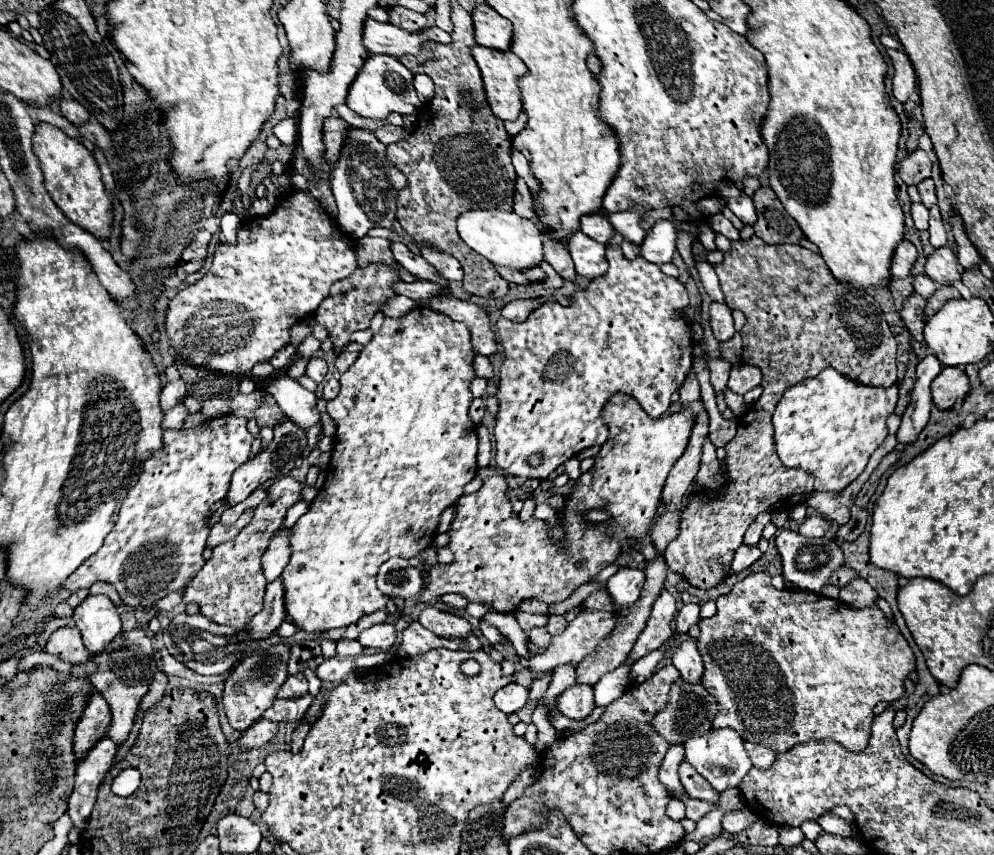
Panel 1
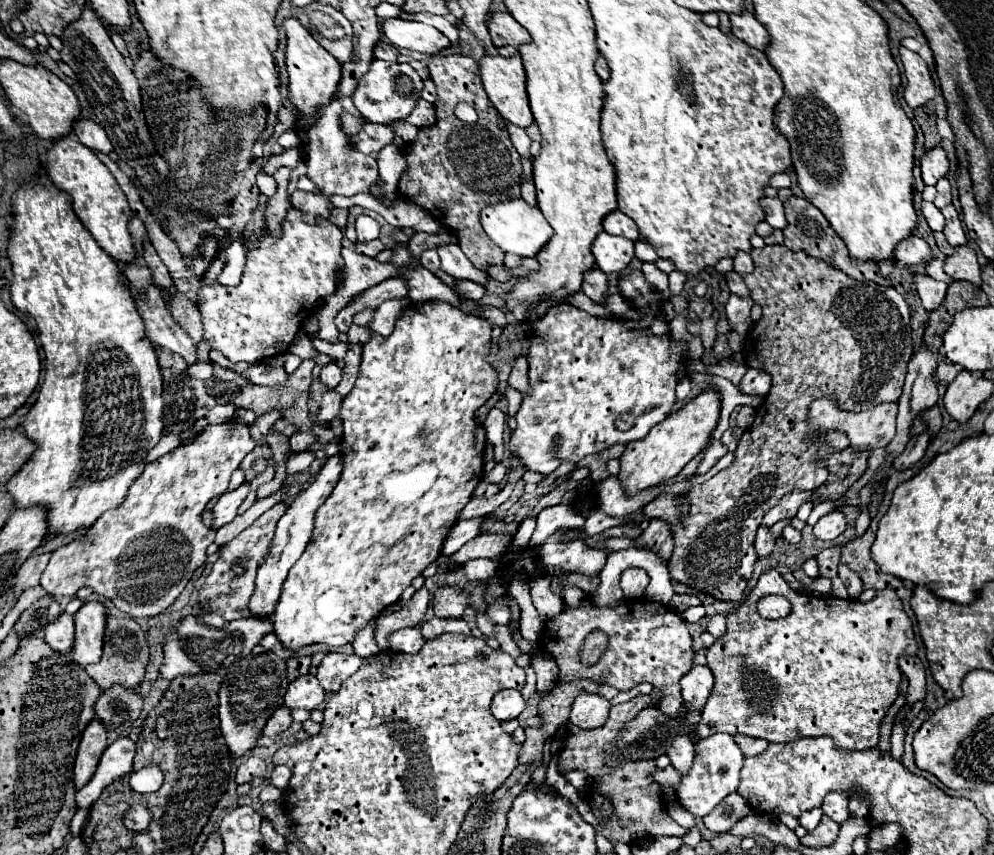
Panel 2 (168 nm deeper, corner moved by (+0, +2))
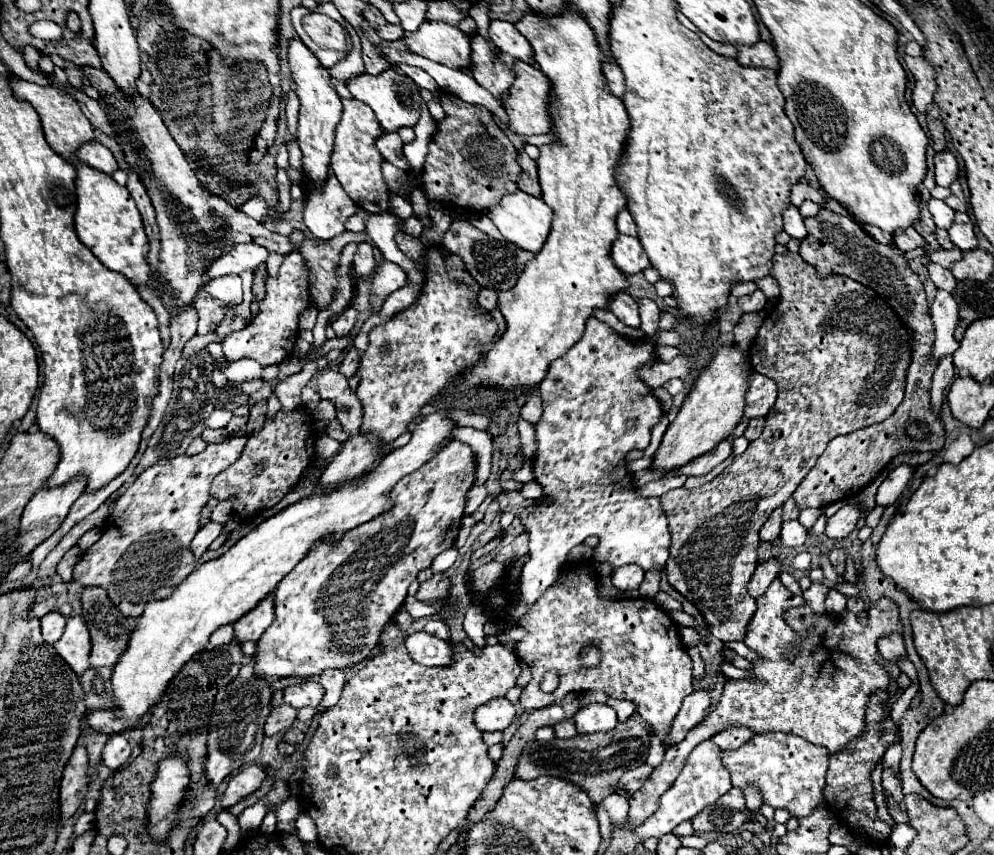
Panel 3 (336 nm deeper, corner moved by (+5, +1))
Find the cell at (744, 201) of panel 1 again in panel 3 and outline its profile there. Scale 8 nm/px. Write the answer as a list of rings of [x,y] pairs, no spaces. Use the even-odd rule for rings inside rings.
[[[789,205],[783,211],[783,221],[785,221],[785,231],[793,237],[793,239],[805,239],[807,235],[807,227],[805,227],[805,219],[799,213],[799,209],[795,205]]]

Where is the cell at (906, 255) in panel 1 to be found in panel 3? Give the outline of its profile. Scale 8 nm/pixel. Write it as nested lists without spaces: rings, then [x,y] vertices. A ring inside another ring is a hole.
[[[907,227],[905,231],[897,231],[893,243],[895,243],[901,251],[911,251],[911,249],[923,247],[923,245],[925,245],[925,239],[923,239],[913,227]]]

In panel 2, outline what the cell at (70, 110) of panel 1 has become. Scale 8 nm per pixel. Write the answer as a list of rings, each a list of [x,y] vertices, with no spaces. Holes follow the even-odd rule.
[[[80,116],[76,122],[74,122],[74,134],[78,136],[78,140],[88,146],[90,150],[98,150],[98,152],[104,152],[104,154],[110,154],[112,152],[112,144],[104,132],[102,126],[98,126],[92,118],[84,118]]]

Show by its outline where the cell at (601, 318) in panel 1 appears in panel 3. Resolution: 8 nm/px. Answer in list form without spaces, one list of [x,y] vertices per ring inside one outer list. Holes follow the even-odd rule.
[[[591,317],[581,341],[577,341],[567,355],[551,363],[547,377],[539,385],[543,399],[543,417],[535,425],[539,449],[535,453],[533,473],[537,483],[543,487],[543,494],[519,515],[523,527],[529,533],[531,553],[521,573],[521,603],[513,613],[513,619],[505,621],[507,625],[519,623],[519,619],[527,613],[529,603],[533,603],[541,595],[541,591],[551,587],[551,583],[557,579],[569,549],[583,543],[587,535],[599,537],[599,545],[594,548],[593,558],[597,561],[609,561],[615,569],[627,563],[637,563],[645,571],[649,571],[655,565],[663,567],[669,559],[671,533],[665,513],[661,511],[661,503],[657,497],[635,495],[637,487],[633,485],[633,475],[627,471],[627,453],[633,449],[645,449],[649,445],[651,427],[663,415],[659,399],[637,377],[637,367],[653,361],[653,357],[655,347],[651,343],[629,341],[617,335],[607,323]],[[629,419],[635,421],[633,427],[627,427]]]

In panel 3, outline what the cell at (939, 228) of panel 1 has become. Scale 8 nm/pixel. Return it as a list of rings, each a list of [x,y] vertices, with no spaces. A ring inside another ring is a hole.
[[[967,213],[955,215],[949,235],[951,235],[951,241],[955,243],[955,247],[959,247],[961,251],[971,251],[977,247],[977,235],[973,231],[973,221],[969,219]]]

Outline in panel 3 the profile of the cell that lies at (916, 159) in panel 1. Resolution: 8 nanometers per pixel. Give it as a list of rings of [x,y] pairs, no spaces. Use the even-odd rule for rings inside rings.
[[[951,151],[935,155],[935,181],[941,187],[949,187],[959,177],[959,163]]]

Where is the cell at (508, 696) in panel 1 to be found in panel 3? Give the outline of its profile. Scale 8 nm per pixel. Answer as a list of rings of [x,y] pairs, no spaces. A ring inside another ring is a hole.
[[[497,697],[475,711],[475,723],[479,731],[505,731],[515,717],[515,707],[505,697]]]

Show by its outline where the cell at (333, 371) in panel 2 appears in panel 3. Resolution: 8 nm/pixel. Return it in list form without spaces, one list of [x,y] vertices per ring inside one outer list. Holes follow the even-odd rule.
[[[335,369],[321,371],[317,379],[317,393],[321,399],[329,399],[337,407],[337,419],[343,431],[351,437],[361,427],[361,401],[357,393],[349,387],[345,375]]]

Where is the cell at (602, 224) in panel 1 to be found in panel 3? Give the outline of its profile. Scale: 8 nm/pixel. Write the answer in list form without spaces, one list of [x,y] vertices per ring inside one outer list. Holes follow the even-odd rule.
[[[623,209],[619,215],[617,215],[617,227],[619,227],[619,233],[625,233],[625,235],[637,235],[637,225],[631,217],[631,213],[627,209]]]

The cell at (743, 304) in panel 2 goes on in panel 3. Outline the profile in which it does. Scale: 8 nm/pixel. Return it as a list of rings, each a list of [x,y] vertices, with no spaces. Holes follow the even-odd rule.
[[[757,289],[753,295],[747,295],[747,297],[741,297],[741,299],[739,299],[739,305],[741,305],[741,309],[743,309],[745,313],[761,311],[761,309],[765,307],[765,303],[767,303],[767,297],[765,297],[765,293],[759,291],[759,289]]]

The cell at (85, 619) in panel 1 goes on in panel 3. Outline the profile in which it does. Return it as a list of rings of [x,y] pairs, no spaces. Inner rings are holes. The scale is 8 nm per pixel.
[[[81,615],[69,617],[63,637],[55,643],[55,649],[69,663],[69,667],[81,677],[83,671],[89,667],[89,651],[91,651],[89,629],[81,619]]]

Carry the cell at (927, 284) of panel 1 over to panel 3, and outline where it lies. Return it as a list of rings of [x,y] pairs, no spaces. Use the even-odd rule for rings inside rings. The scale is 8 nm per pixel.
[[[937,249],[937,251],[931,251],[931,253],[929,253],[931,261],[937,263],[937,265],[941,265],[941,267],[949,267],[951,263],[959,261],[961,255],[963,255],[961,249],[949,249],[949,251],[947,251],[947,249]]]

